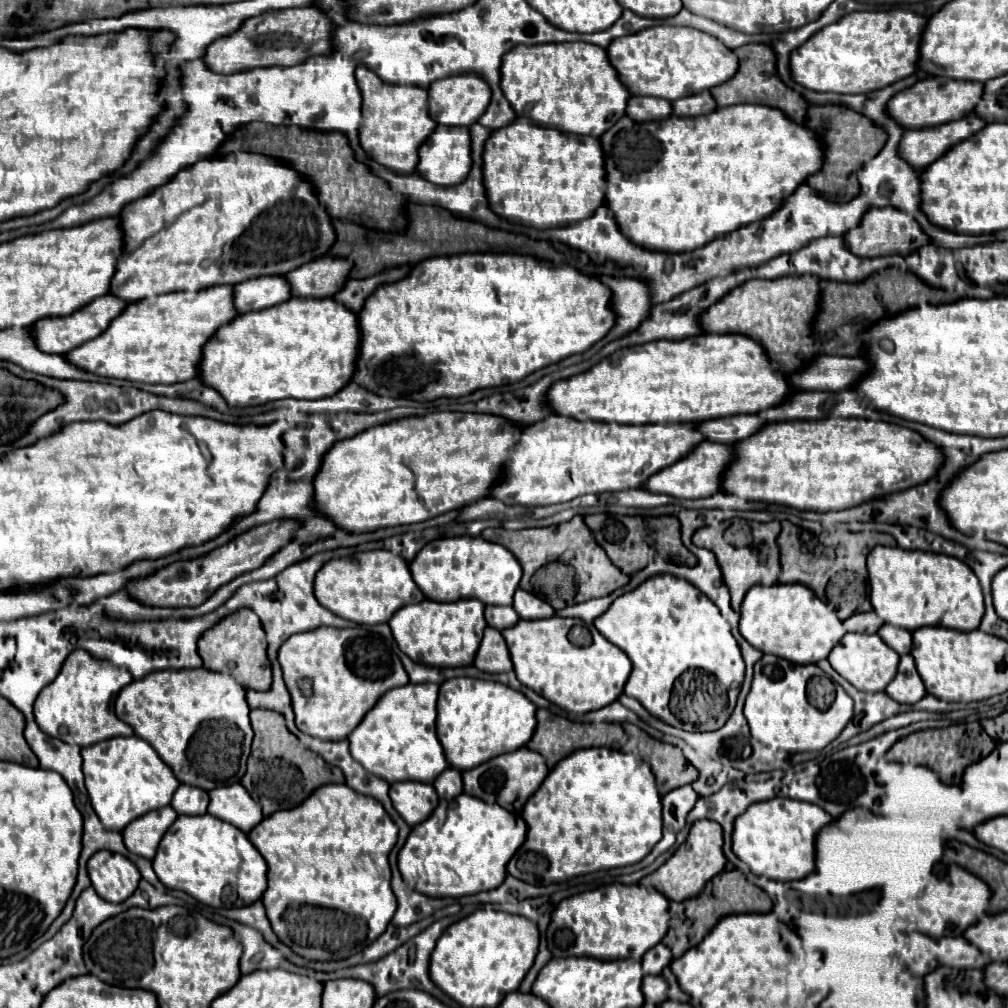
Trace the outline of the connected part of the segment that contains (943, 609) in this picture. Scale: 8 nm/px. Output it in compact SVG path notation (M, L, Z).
M876 546L868 554L870 602L874 612L892 626L914 632L922 626L976 630L984 616L982 588L968 564L958 558L922 550Z

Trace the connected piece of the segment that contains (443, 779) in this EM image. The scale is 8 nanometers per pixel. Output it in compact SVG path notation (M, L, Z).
M446 768L438 778L436 778L436 792L440 792L440 798L452 800L458 794L462 794L462 772L456 768Z

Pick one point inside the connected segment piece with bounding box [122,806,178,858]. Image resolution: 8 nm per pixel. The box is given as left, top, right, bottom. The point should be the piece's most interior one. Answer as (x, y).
(142, 837)

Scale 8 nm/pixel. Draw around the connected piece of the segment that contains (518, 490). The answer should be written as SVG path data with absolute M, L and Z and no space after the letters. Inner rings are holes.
M554 414L522 430L510 450L508 478L492 488L490 496L508 506L548 506L570 502L584 494L640 488L652 474L676 464L704 440L696 424L580 422Z

